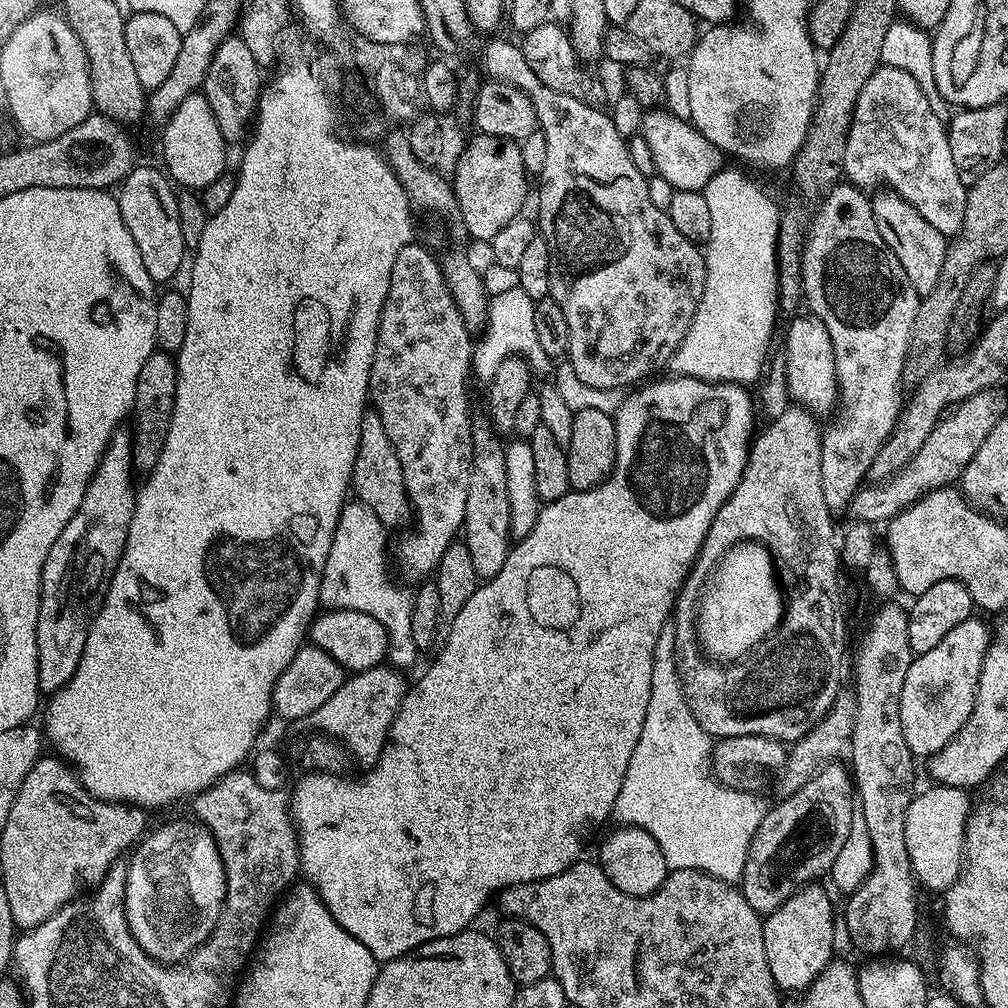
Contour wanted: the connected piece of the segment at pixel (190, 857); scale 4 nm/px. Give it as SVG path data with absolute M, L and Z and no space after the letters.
M195 819L172 820L154 832L149 831L135 845L132 861L127 861L124 913L132 936L152 960L174 965L187 960L188 955L208 939L224 909L226 876L224 863L218 854L212 832Z

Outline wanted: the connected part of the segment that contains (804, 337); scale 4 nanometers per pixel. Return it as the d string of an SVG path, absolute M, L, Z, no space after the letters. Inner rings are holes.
M796 314L791 317L788 337L784 340L784 368L788 374L788 395L797 405L803 406L813 414L828 412L837 407L840 383L836 377L834 354L830 342L830 330L811 314Z

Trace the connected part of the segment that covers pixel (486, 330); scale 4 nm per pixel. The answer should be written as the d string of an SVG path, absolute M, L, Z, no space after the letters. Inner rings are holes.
M520 287L491 297L481 333L482 339L479 337L473 345L471 373L475 379L477 377L482 384L487 384L502 361L510 356L522 357L535 375L549 375L553 371L554 360L546 354L536 338L534 310L535 301Z

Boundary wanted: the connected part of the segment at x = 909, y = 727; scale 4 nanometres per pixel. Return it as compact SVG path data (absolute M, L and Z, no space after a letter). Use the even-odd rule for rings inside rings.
M977 618L958 622L934 650L919 653L906 673L901 692L903 737L916 758L934 755L970 718L984 655L990 643L989 625Z

